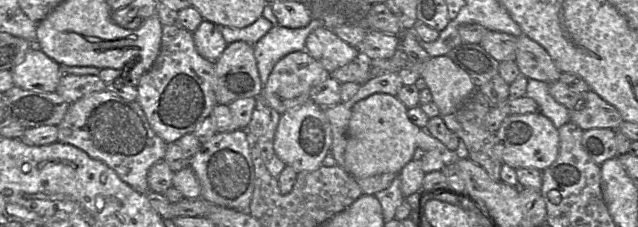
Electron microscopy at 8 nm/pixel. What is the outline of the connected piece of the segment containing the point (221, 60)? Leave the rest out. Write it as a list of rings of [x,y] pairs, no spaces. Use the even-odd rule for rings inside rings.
[[[244,41],[230,43],[214,63],[214,93],[217,104],[257,98],[262,84],[253,46]]]

